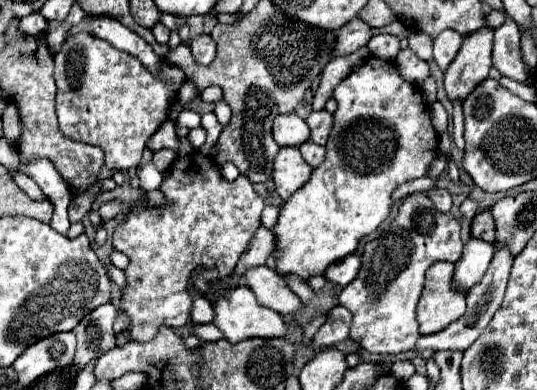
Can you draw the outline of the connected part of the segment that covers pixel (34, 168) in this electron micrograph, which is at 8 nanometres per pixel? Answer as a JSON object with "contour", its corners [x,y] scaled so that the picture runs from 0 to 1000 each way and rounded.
{"contour":[[[88,408],[54,413],[39,423],[39,438],[58,449],[69,464],[69,474],[84,490],[84,500],[99,515],[102,546],[99,546],[93,579],[114,603],[125,603],[132,577],[125,562],[125,531],[136,515],[136,485],[128,479],[128,469],[102,438],[102,428],[91,423]]]}

